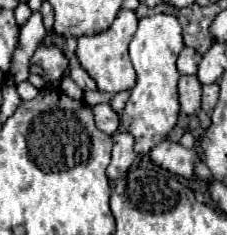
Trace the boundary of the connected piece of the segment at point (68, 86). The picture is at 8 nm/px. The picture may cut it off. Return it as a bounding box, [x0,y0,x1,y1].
[61,77,84,100]

